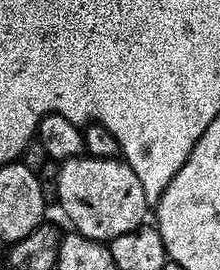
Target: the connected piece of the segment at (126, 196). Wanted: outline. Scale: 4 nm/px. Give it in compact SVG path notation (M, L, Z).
M83 156L72 158L68 162L61 163L56 173L56 202L62 205L66 218L71 222L73 229L79 234L88 236L97 242L109 244L114 238L136 230L138 226L147 221L146 209L148 203L144 196L144 184L140 184L140 176L132 172L132 168L126 161L118 158L91 158Z

